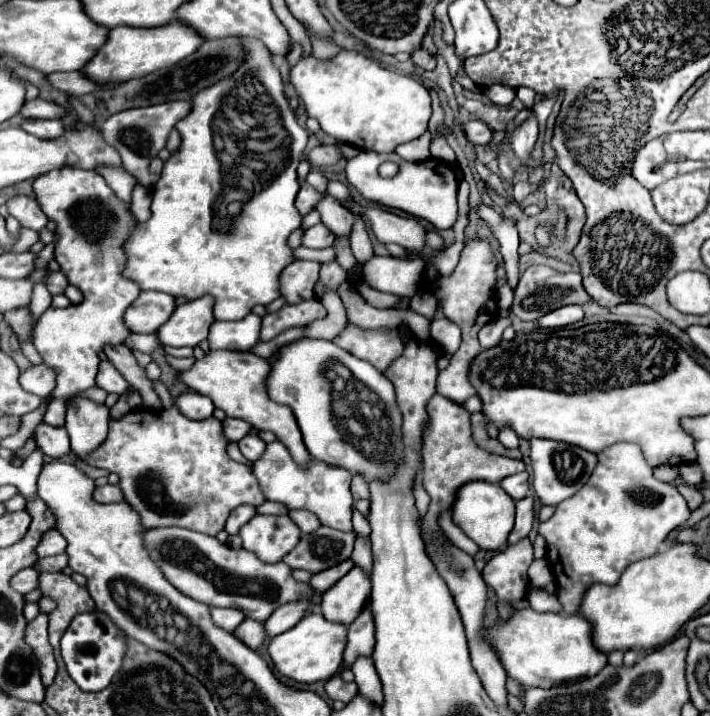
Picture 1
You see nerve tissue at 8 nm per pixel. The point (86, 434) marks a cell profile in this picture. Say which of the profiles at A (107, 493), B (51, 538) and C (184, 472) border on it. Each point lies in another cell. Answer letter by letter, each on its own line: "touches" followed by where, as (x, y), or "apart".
A: apart
B: apart
C: touches (102, 442)

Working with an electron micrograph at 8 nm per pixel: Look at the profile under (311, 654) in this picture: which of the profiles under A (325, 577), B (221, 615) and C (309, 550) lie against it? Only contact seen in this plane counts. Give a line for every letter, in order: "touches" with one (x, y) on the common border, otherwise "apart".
A: apart
B: apart
C: apart

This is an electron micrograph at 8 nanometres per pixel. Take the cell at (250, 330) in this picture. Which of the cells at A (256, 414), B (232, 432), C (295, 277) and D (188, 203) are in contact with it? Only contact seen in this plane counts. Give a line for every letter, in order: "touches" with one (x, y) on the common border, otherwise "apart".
A: touches (229, 350)
B: apart
C: apart
D: touches (233, 320)

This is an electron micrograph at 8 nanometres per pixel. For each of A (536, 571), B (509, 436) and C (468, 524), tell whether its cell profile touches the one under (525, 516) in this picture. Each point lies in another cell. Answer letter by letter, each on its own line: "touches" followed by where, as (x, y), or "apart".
A: apart
B: apart
C: touches (514, 523)

